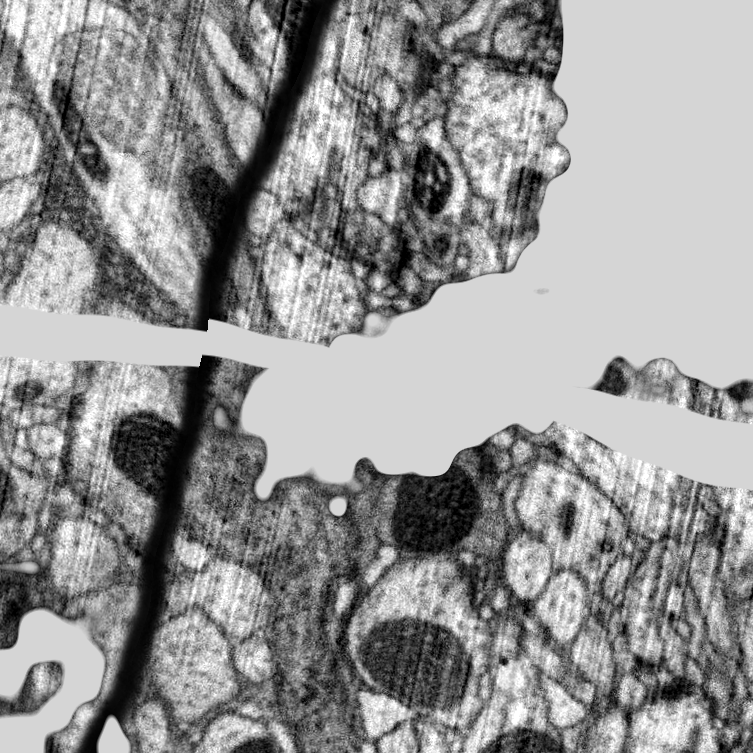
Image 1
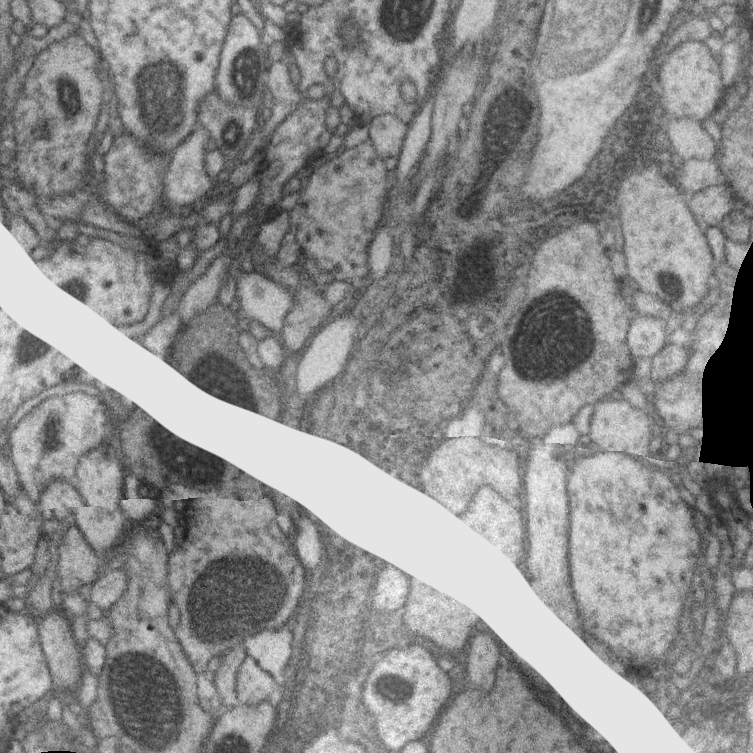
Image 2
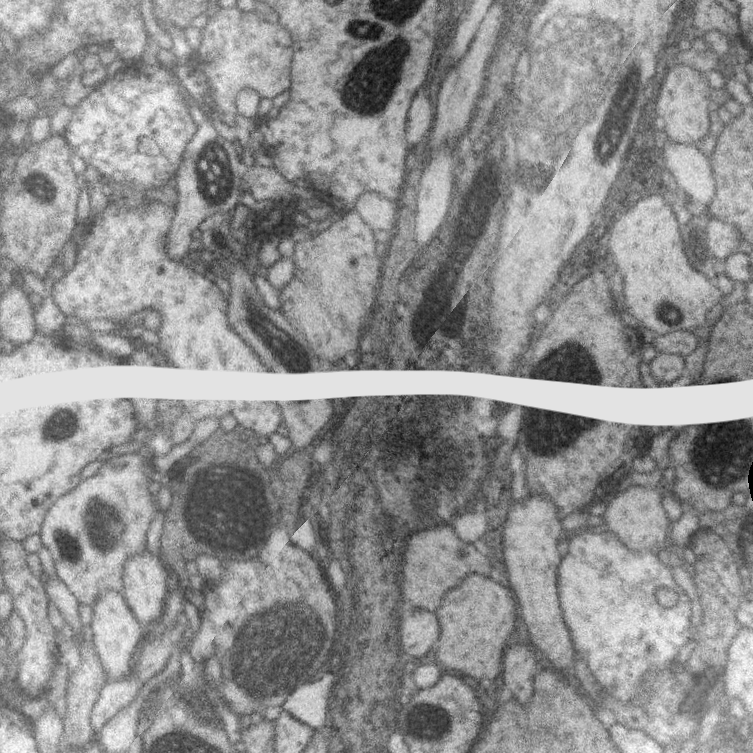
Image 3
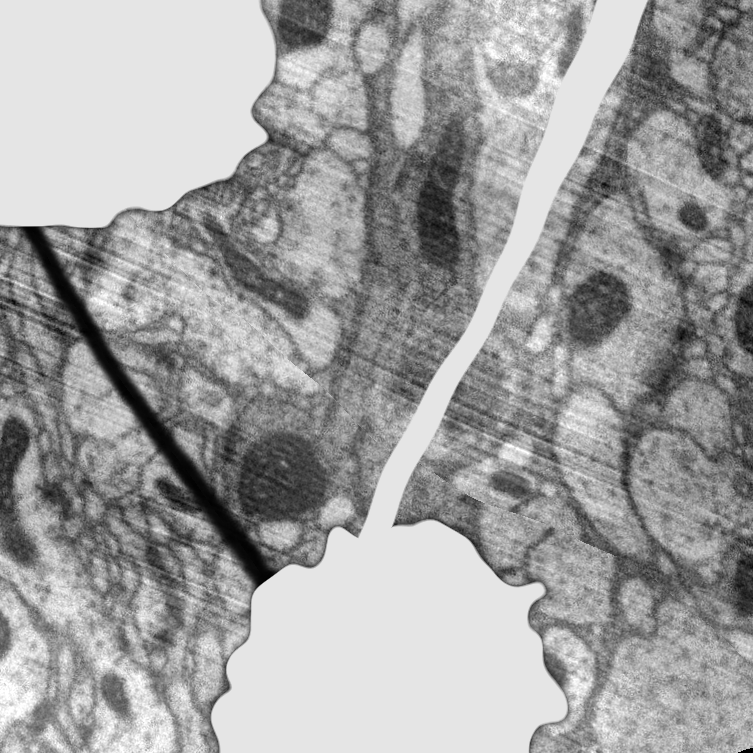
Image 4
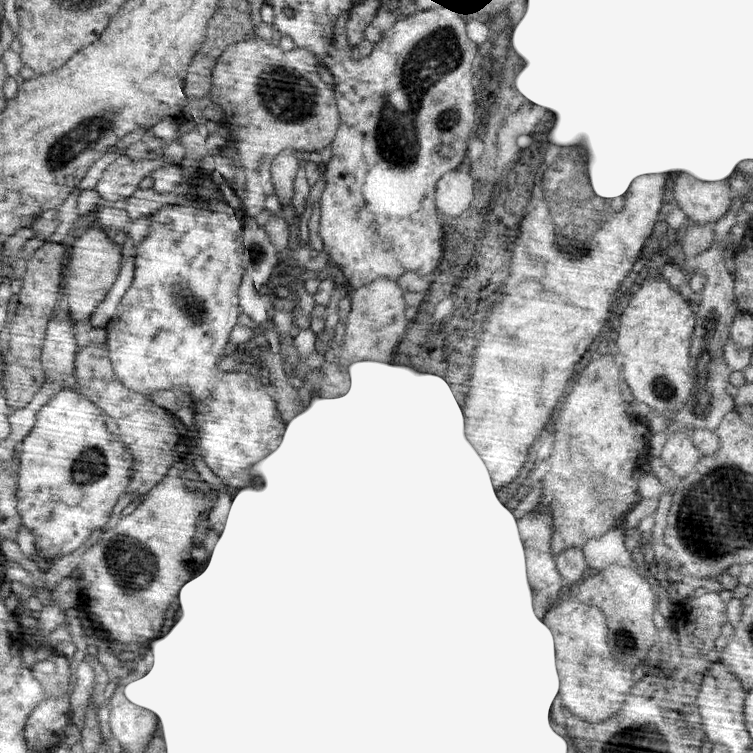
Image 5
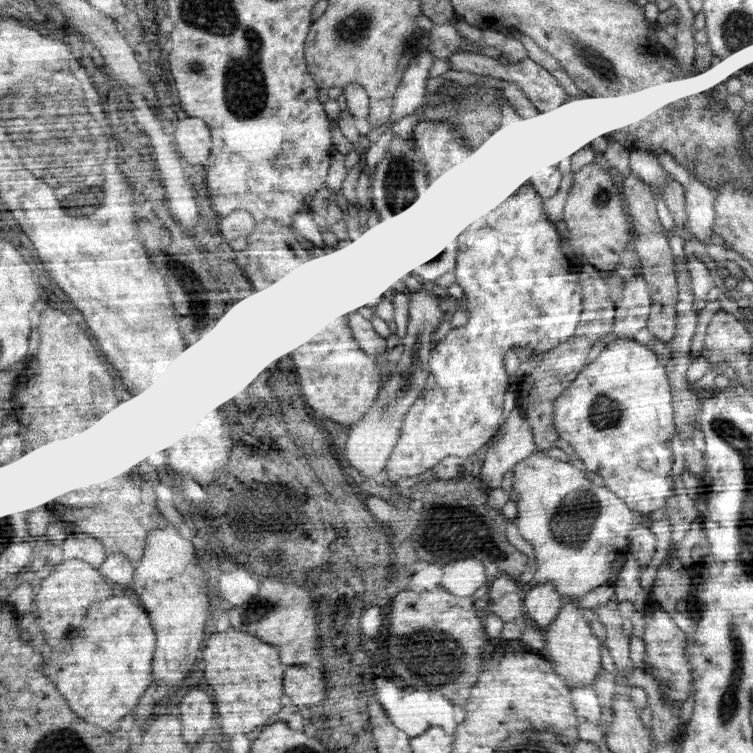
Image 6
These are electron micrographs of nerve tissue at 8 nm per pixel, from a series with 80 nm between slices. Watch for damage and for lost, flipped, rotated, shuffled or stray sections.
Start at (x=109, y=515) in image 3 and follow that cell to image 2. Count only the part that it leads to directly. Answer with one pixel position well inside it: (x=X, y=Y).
(x=45, y=447)

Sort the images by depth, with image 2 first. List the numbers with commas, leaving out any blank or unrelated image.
2, 1, 3, 4, 6, 5

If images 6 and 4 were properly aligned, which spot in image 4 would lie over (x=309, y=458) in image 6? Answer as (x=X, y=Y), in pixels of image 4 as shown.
(x=383, y=330)

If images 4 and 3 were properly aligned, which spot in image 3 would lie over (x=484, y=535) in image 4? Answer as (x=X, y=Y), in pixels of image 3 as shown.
(x=402, y=573)

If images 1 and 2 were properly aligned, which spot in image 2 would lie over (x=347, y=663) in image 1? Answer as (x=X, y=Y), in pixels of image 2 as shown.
(x=302, y=602)

